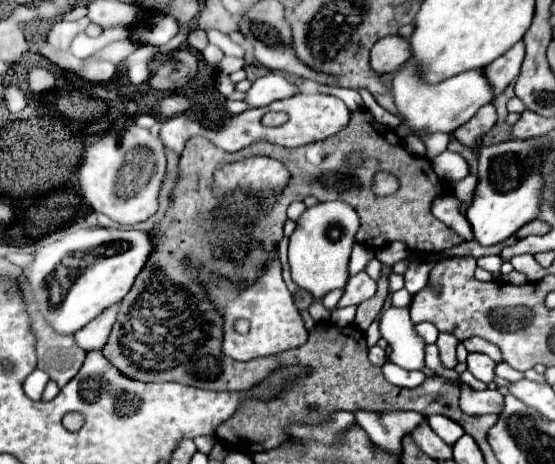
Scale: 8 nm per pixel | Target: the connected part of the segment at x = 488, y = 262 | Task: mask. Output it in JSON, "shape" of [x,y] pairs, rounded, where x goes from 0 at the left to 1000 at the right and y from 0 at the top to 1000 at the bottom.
{"shape":[[[894,550],[894,554],[865,554],[861,558],[861,575],[890,588],[890,584],[901,584],[901,571],[905,571],[905,558]]]}

